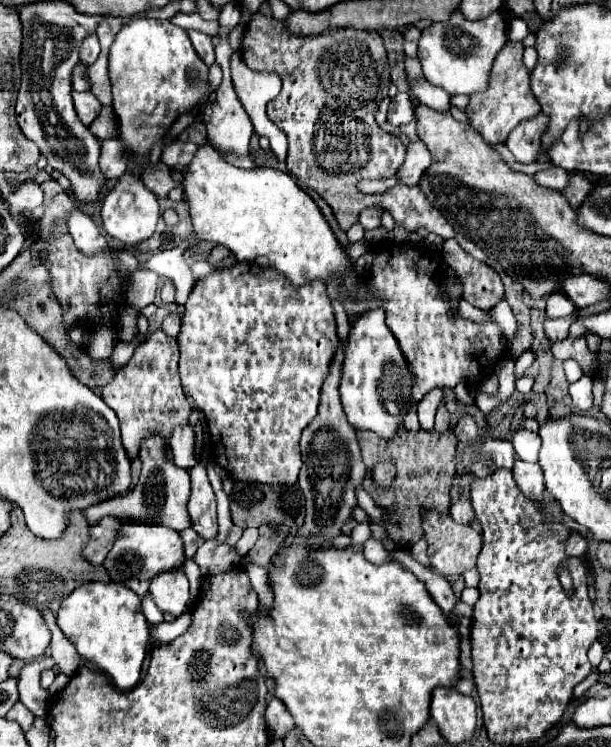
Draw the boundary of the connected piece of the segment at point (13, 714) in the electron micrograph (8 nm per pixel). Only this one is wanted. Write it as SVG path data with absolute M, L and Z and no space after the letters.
M19 701L9 713L7 713L7 717L5 719L13 719L13 721L17 721L19 725L21 725L21 729L23 731L29 731L29 727L33 725L33 721L35 721L35 717L33 717L33 713Z

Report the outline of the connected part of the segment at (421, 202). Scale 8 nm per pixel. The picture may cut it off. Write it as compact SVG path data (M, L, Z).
M257 13L245 27L241 49L241 59L253 71L273 71L281 77L283 89L281 93L267 103L269 119L287 135L289 153L287 153L287 171L295 175L299 181L315 189L333 209L333 215L343 231L349 231L353 223L357 223L357 215L365 207L385 207L395 223L403 225L407 231L415 231L417 227L425 227L427 231L439 235L441 239L453 239L455 231L445 221L445 217L431 207L419 187L395 185L385 193L365 195L357 189L361 179L385 179L397 173L397 167L405 159L405 145L391 133L385 133L375 123L375 113L383 97L387 97L389 67L387 53L377 31L361 31L353 27L343 29L327 29L321 35L293 35L283 21Z

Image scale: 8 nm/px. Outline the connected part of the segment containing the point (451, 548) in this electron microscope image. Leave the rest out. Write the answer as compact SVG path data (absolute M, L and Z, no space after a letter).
M427 511L421 521L423 537L427 541L427 555L431 561L431 567L441 575L463 575L467 569L475 567L477 555L481 551L481 535L469 525L455 523L449 515Z

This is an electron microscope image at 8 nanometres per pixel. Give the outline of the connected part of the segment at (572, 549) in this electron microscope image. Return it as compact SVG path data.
M571 531L571 537L569 537L569 541L567 541L567 555L569 555L569 557L575 555L575 557L579 557L579 559L585 561L587 551L589 551L587 539L583 539L577 531Z

